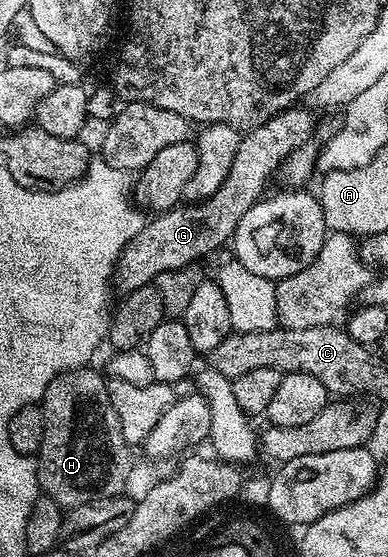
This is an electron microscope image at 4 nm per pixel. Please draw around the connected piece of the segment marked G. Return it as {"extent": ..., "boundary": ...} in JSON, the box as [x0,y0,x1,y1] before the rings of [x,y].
{"extent":[112,108,314,292],"boundary":[[[302,108],[281,110],[272,120],[260,124],[260,128],[245,131],[238,139],[236,160],[232,160],[232,168],[228,177],[212,196],[203,198],[201,202],[179,204],[170,210],[163,210],[147,221],[139,234],[122,249],[118,257],[118,265],[114,267],[112,282],[122,292],[129,292],[148,286],[162,272],[182,269],[201,263],[201,258],[209,256],[213,250],[229,243],[234,237],[240,220],[244,220],[244,212],[262,201],[267,193],[266,185],[270,182],[270,169],[277,167],[291,154],[300,143],[307,141],[310,129],[314,126],[314,118]]]}

